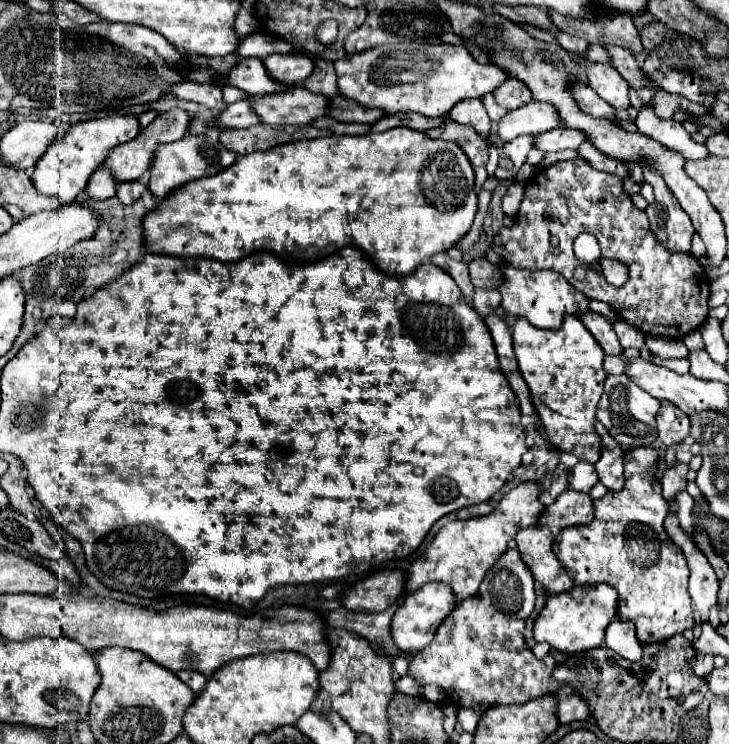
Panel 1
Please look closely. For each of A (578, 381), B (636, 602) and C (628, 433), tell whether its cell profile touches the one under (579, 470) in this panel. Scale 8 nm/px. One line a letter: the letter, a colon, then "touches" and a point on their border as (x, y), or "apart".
A: touches (587, 461)
B: touches (577, 490)
C: apart

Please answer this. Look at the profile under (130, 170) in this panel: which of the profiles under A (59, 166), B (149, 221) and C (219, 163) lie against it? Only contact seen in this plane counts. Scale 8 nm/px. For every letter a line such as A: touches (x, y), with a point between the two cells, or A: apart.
A: touches (119, 145)
B: apart
C: touches (157, 146)

